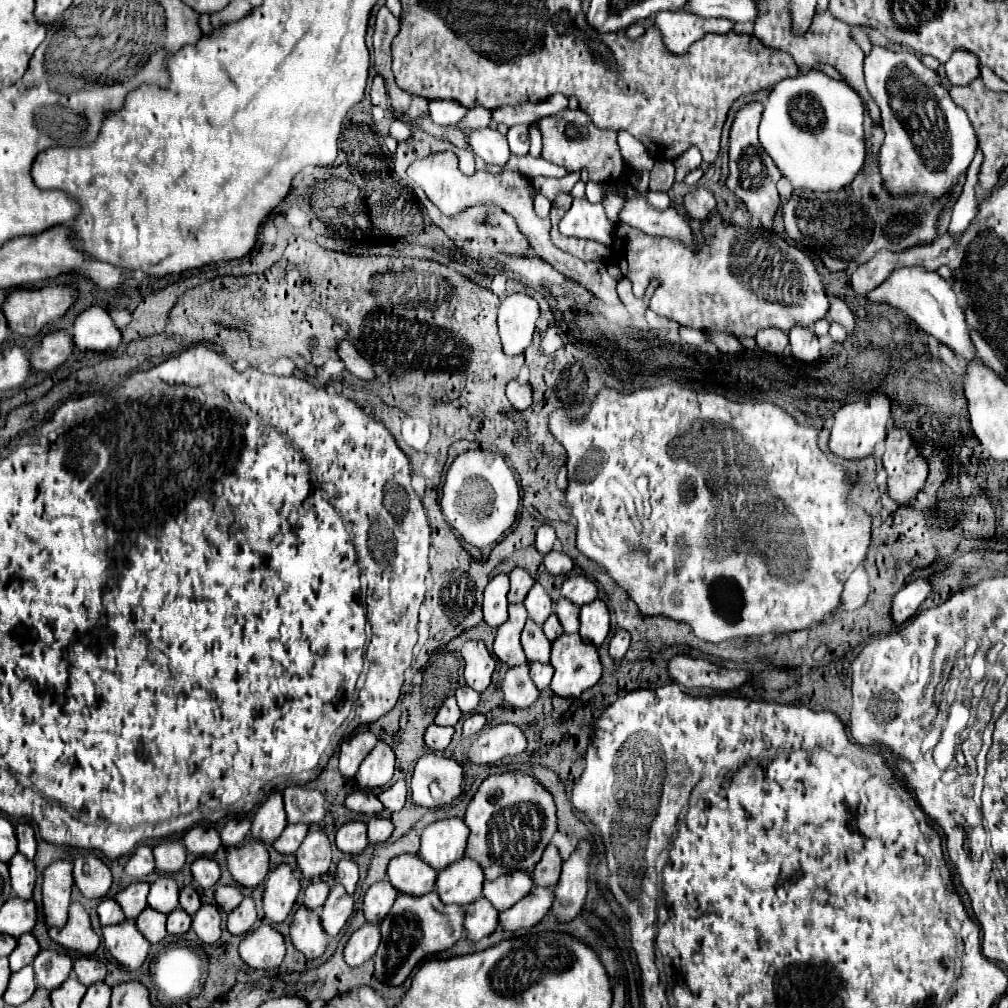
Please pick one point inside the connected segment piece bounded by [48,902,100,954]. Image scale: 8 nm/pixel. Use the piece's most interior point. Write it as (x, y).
(78, 935)

